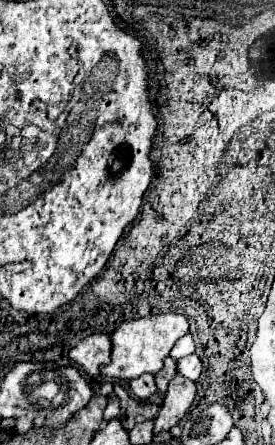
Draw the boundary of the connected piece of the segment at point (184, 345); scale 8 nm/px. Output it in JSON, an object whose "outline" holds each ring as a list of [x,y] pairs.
{"outline":[[[188,333],[188,335],[184,335],[184,337],[182,337],[174,347],[172,347],[170,357],[172,357],[172,359],[180,359],[180,357],[186,357],[186,355],[194,353],[194,349],[196,349],[194,339],[192,339],[192,335]]]}

